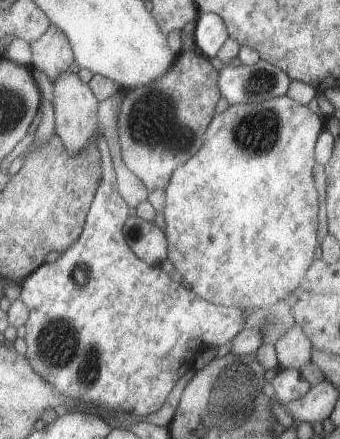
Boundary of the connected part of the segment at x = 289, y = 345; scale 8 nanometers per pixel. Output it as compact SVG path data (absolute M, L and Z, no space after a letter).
M297 322L288 326L285 335L274 346L279 368L300 370L312 361L312 343Z

